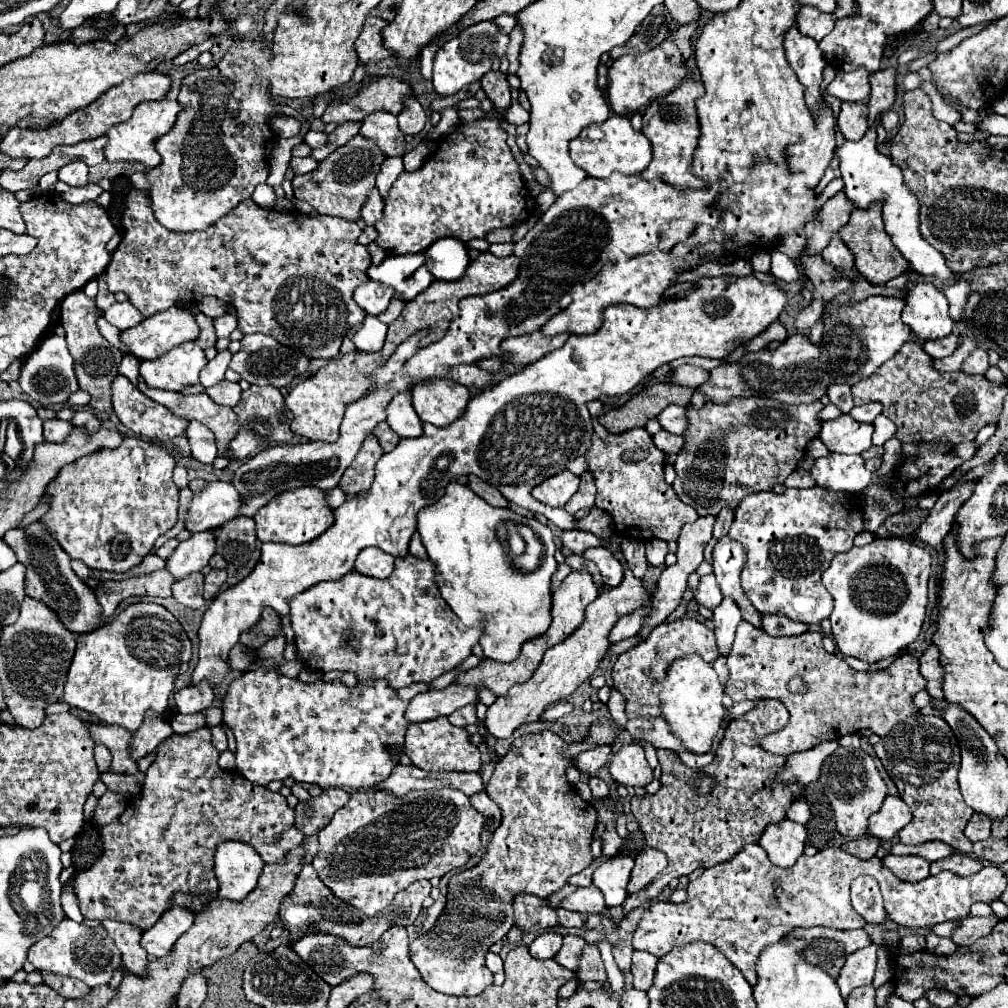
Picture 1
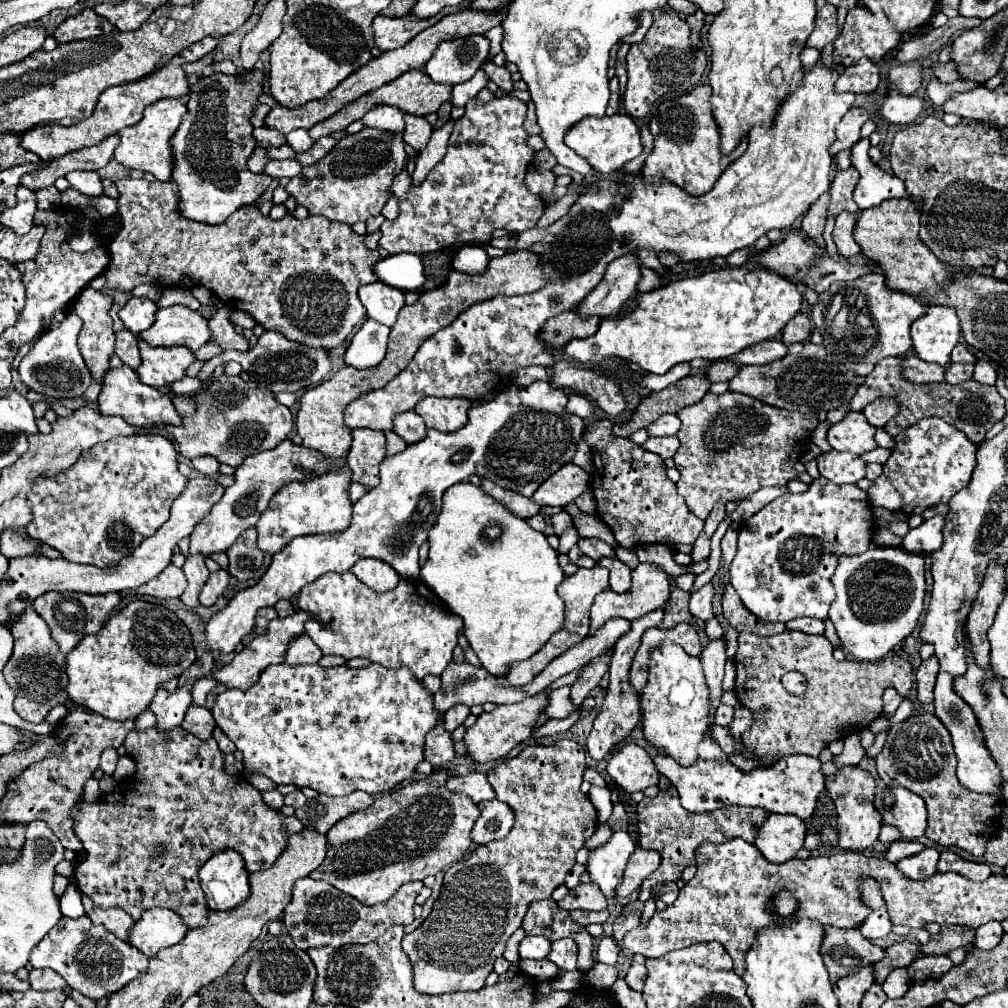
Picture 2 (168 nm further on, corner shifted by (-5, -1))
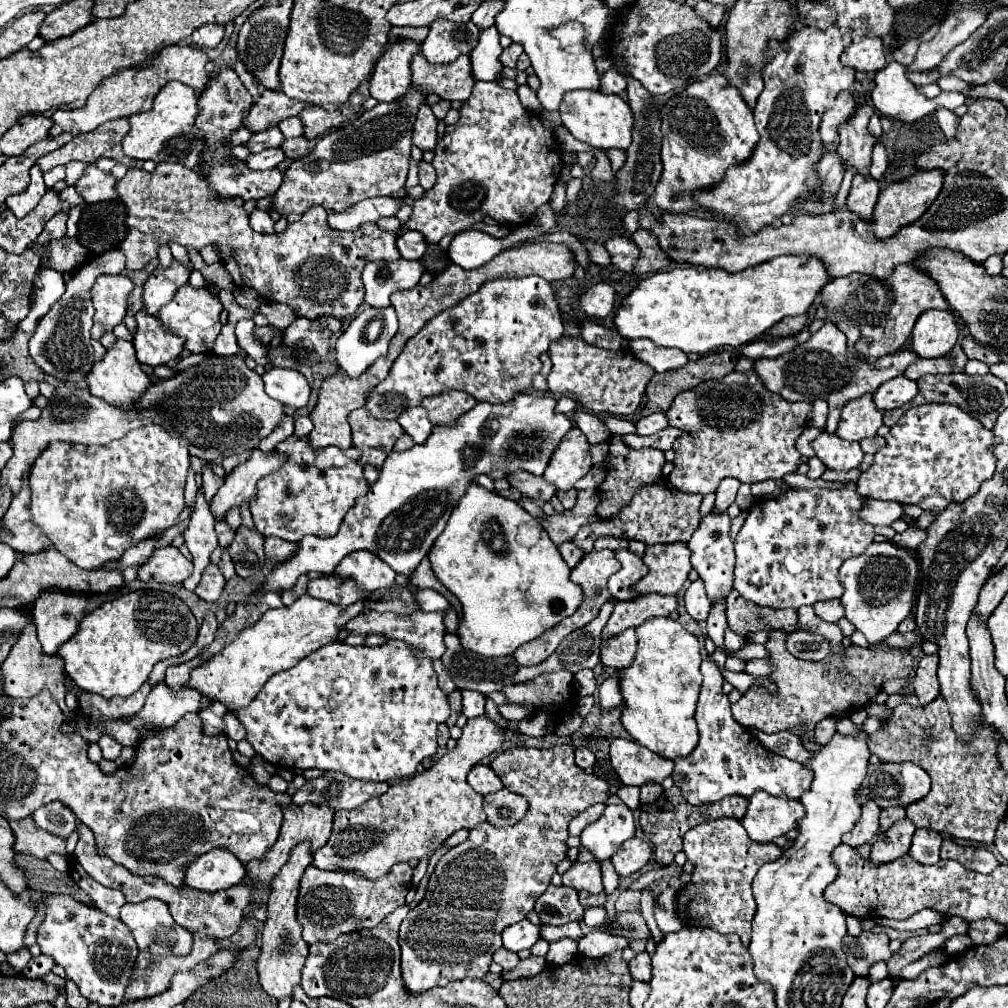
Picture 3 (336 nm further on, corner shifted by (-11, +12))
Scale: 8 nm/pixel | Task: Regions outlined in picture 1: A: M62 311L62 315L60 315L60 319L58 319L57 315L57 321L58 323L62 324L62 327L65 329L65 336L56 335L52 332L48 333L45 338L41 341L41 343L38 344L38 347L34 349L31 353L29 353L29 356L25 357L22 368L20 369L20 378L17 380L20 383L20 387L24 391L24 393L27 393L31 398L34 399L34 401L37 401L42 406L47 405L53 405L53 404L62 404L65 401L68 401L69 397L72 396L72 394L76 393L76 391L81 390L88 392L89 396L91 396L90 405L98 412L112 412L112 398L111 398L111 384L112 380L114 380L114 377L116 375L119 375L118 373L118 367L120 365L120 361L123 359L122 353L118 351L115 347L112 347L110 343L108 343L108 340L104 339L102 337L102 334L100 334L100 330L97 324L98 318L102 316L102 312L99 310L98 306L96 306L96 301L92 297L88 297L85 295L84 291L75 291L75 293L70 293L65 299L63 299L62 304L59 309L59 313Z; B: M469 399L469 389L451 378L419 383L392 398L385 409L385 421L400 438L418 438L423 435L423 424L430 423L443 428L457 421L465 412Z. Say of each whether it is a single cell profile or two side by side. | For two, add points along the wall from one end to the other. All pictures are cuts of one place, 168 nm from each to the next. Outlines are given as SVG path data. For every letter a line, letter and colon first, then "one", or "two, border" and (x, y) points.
A: two, border (65, 336), (67, 348), (73, 359), (74, 374), (80, 389)
B: two, border (410, 389), (413, 410), (423, 423)

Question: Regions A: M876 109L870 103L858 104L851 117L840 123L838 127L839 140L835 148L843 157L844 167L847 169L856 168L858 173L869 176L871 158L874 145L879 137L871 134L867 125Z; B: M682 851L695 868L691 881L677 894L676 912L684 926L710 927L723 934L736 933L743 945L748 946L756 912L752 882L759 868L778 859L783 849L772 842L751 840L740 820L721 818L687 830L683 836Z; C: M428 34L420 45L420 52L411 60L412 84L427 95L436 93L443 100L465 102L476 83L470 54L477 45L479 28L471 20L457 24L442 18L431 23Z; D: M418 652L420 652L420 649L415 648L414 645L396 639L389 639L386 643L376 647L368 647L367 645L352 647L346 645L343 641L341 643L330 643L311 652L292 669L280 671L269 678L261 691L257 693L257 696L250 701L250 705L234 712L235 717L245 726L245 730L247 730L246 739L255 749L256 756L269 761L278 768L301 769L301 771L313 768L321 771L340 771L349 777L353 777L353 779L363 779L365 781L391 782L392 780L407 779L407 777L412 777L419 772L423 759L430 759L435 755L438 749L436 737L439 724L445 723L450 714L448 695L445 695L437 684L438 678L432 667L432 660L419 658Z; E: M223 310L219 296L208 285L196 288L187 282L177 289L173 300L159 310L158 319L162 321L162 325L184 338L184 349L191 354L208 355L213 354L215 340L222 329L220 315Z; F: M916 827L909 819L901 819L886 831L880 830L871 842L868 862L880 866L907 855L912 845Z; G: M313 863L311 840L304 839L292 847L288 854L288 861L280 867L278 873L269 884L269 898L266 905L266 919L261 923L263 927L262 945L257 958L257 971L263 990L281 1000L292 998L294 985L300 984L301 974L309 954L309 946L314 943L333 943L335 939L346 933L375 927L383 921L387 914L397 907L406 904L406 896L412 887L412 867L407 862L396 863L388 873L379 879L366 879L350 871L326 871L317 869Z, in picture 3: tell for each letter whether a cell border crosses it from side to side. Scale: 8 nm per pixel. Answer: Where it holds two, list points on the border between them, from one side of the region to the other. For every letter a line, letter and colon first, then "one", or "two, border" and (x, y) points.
A: one
B: one
C: two, border (420, 52), (432, 63), (449, 63), (464, 53), (469, 54)
D: one
E: one
F: one
G: two, border (311, 864), (300, 878), (296, 902), (296, 918), (301, 935), (309, 945)

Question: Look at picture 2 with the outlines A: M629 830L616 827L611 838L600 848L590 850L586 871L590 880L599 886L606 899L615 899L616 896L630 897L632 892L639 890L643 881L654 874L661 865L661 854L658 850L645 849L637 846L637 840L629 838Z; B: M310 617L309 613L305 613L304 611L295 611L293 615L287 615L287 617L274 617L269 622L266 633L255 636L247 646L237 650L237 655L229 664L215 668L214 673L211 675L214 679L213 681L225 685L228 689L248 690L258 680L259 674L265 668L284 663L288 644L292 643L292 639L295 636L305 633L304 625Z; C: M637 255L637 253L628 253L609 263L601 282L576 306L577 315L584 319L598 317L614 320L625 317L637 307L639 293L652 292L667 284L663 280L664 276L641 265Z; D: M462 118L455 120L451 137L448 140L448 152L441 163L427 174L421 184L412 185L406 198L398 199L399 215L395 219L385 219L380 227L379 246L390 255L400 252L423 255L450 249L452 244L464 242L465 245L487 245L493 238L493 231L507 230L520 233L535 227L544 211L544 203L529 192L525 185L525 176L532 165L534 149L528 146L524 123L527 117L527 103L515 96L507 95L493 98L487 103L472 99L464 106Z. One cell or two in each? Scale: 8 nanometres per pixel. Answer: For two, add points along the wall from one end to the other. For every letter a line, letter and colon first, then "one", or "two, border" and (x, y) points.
A: two, border (637, 846), (628, 858), (622, 882), (615, 890), (617, 894)
B: one
C: two, border (641, 265), (641, 276), (637, 285), (639, 292)
D: one

